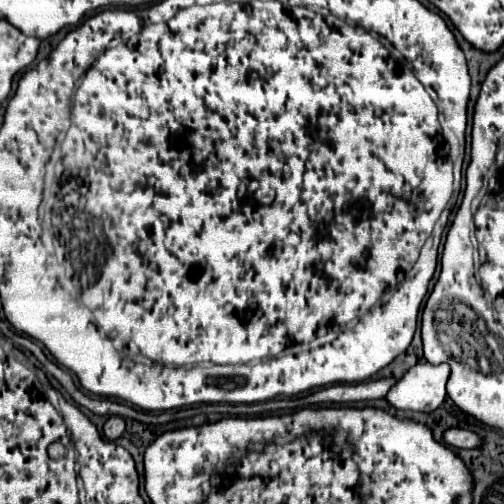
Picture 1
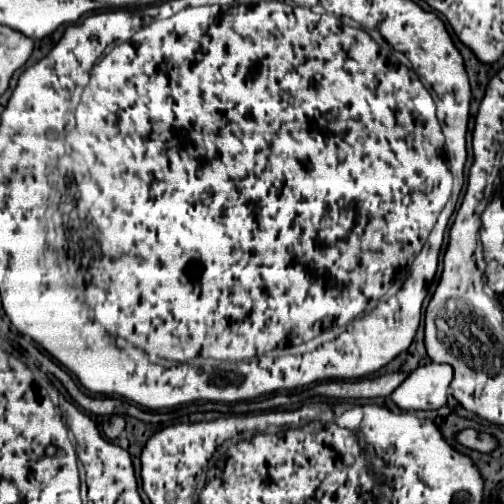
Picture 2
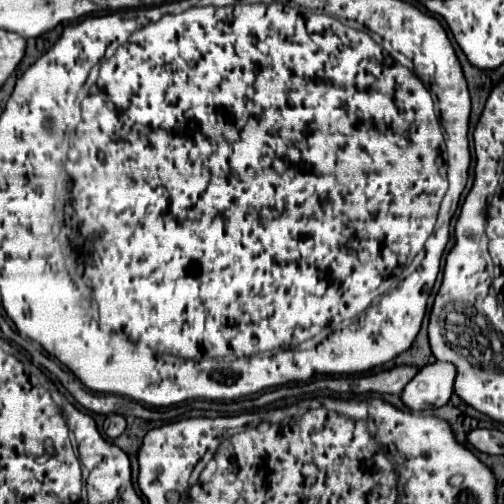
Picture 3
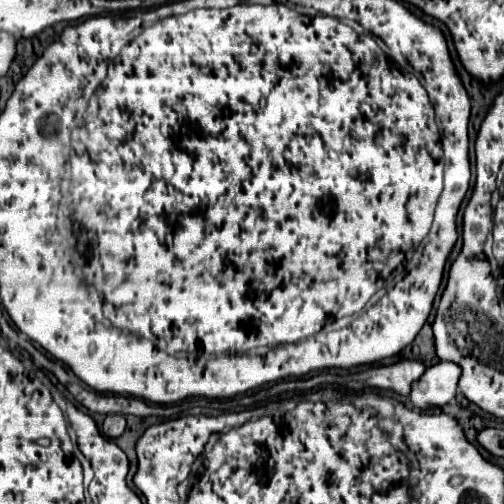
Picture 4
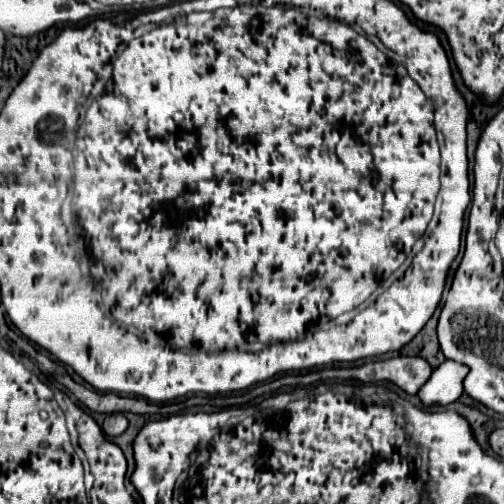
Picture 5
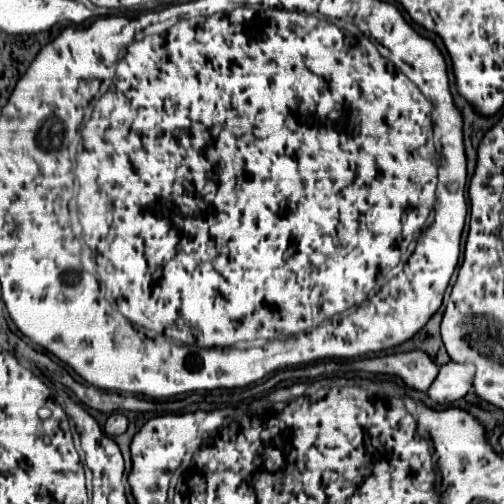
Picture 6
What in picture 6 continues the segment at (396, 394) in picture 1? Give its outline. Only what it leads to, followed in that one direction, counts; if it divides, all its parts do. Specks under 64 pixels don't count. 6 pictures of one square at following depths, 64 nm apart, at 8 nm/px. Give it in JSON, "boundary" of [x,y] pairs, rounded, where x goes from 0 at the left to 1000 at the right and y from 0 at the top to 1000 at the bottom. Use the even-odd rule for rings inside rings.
{"boundary":[[[889,718],[873,730],[873,742],[861,754],[857,770],[849,774],[849,782],[869,802],[893,802],[901,794],[921,790],[933,778],[937,750],[940,750],[937,722]]]}

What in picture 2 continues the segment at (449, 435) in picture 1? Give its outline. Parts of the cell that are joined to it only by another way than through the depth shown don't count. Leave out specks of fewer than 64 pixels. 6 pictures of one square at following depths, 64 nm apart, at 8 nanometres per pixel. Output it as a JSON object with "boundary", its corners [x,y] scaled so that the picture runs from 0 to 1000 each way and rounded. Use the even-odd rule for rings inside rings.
{"boundary":[[[929,849],[929,853],[917,853],[909,857],[905,873],[925,885],[925,889],[937,889],[937,893],[948,893],[948,897],[976,897],[988,889],[988,873],[964,857],[952,857],[952,853],[940,853],[940,849]]]}

